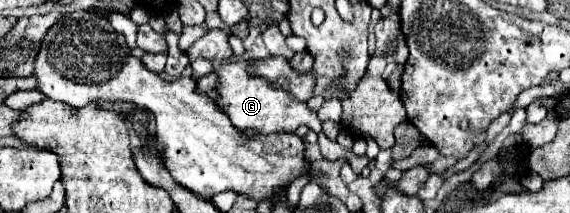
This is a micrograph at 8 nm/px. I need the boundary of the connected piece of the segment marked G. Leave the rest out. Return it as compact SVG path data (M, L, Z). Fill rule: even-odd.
M242 57L240 61L230 61L230 63L218 63L218 61L208 61L208 59L196 59L192 61L194 77L200 79L206 73L214 71L218 73L218 93L220 93L220 109L230 117L234 127L248 127L248 129L258 129L262 135L268 133L280 133L280 131L296 131L300 125L308 125L312 131L320 133L322 121L318 119L316 111L312 111L304 101L296 99L292 93L286 89L270 83L264 77L252 75L250 69L250 59Z

